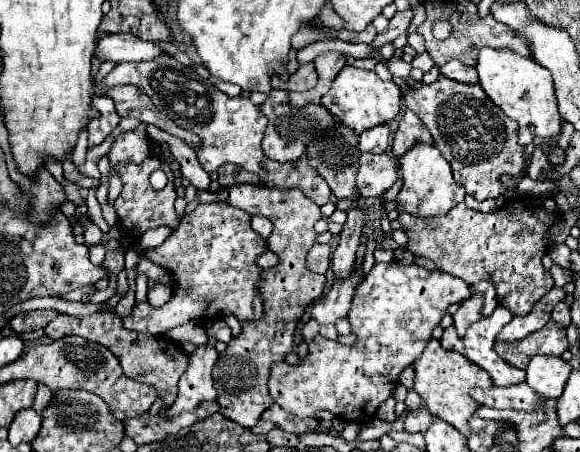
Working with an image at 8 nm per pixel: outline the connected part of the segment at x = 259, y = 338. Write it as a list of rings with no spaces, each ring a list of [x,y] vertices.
[[[233,184],[217,192],[217,200],[245,210],[255,216],[261,214],[273,222],[271,238],[267,240],[269,250],[277,254],[279,264],[267,268],[259,278],[259,296],[263,300],[263,318],[243,322],[243,330],[237,338],[227,344],[227,350],[219,354],[213,366],[213,380],[217,390],[217,402],[221,414],[227,420],[237,422],[243,428],[253,428],[261,414],[271,406],[271,396],[267,394],[267,374],[271,364],[283,362],[293,350],[293,334],[305,308],[323,294],[325,276],[313,274],[305,268],[305,256],[315,244],[313,224],[323,218],[320,207],[311,202],[301,190],[267,190],[255,184]]]

